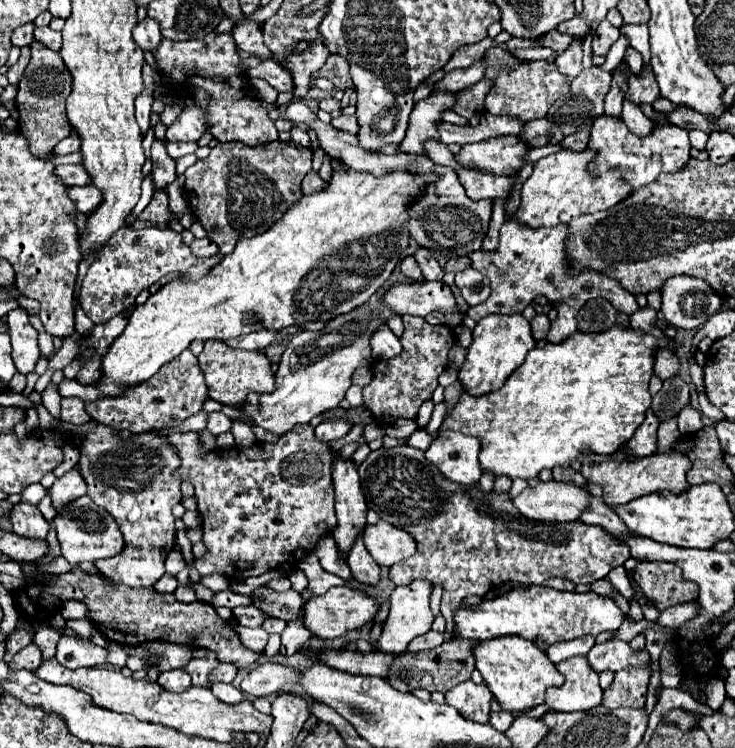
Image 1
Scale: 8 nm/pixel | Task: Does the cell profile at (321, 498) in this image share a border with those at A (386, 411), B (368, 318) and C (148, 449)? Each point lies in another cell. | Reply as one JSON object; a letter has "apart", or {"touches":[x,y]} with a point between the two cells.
{"A":"apart","B":{"touches":[293,428]},"C":{"touches":[178,458]}}

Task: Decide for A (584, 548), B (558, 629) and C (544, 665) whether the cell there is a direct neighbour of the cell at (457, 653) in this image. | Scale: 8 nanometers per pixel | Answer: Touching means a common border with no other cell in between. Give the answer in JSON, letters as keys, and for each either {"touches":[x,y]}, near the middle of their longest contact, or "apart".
{"A":{"touches":[451,640]},"B":{"touches":[467,638]},"C":{"touches":[473,654]}}

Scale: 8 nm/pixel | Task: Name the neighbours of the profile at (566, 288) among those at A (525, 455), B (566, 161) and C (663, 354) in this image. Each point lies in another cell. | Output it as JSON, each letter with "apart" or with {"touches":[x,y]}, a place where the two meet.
{"A":{"touches":[563,338]},"B":{"touches":[535,228]},"C":"apart"}

